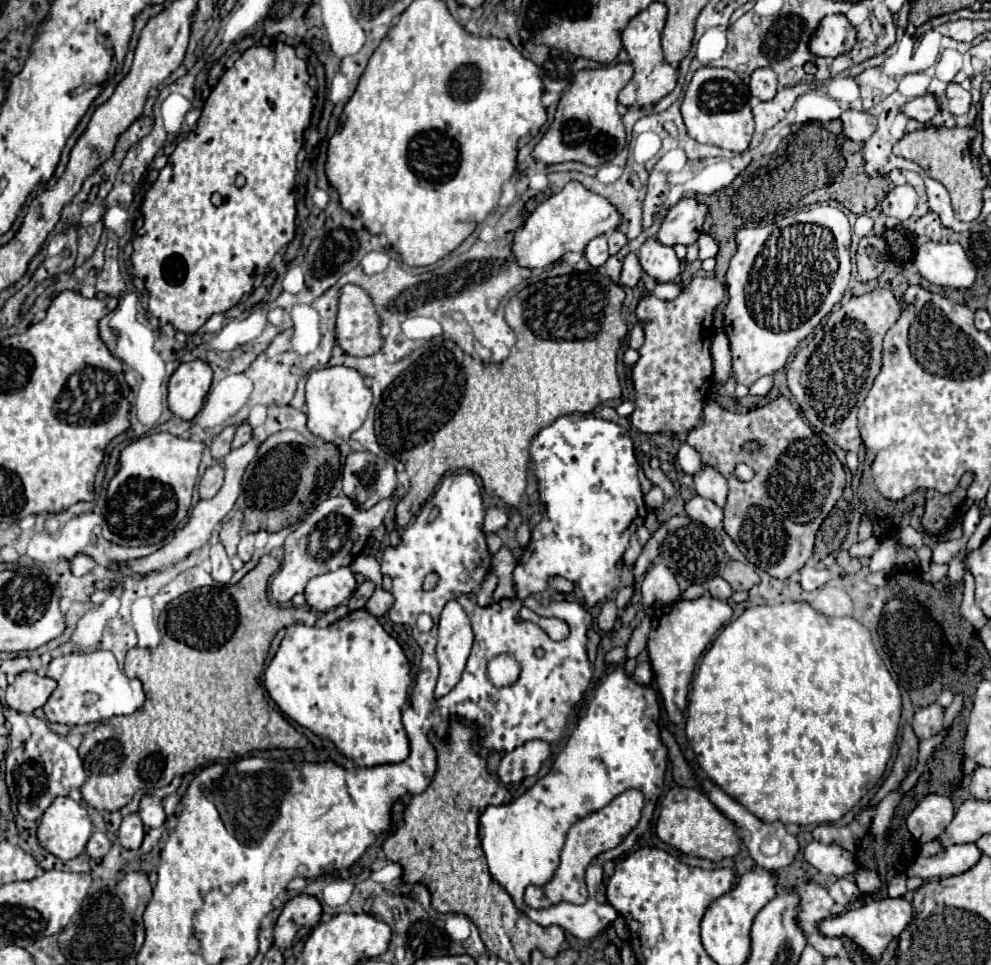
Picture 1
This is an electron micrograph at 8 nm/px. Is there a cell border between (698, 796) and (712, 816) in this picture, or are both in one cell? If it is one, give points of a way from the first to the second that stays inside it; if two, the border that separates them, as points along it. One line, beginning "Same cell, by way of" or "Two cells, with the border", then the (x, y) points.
Same cell, by way of (704, 807)

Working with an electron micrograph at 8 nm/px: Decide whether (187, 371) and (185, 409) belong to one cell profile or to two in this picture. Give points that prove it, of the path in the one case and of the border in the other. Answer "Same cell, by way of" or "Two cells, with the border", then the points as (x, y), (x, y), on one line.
Same cell, by way of (187, 406)

